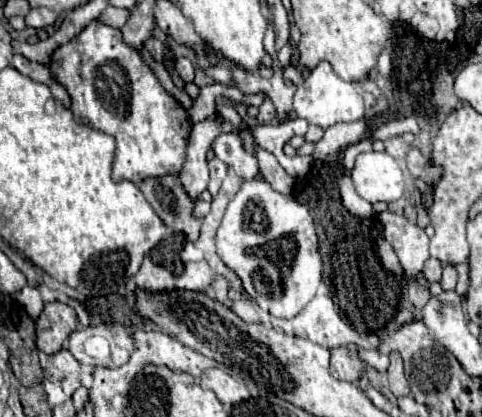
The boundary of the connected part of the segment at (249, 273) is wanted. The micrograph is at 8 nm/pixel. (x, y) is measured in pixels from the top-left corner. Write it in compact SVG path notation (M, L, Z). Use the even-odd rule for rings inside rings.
M243 181L217 229L215 245L223 263L241 279L245 293L273 317L293 319L321 285L319 241L309 209L277 193L267 181Z

